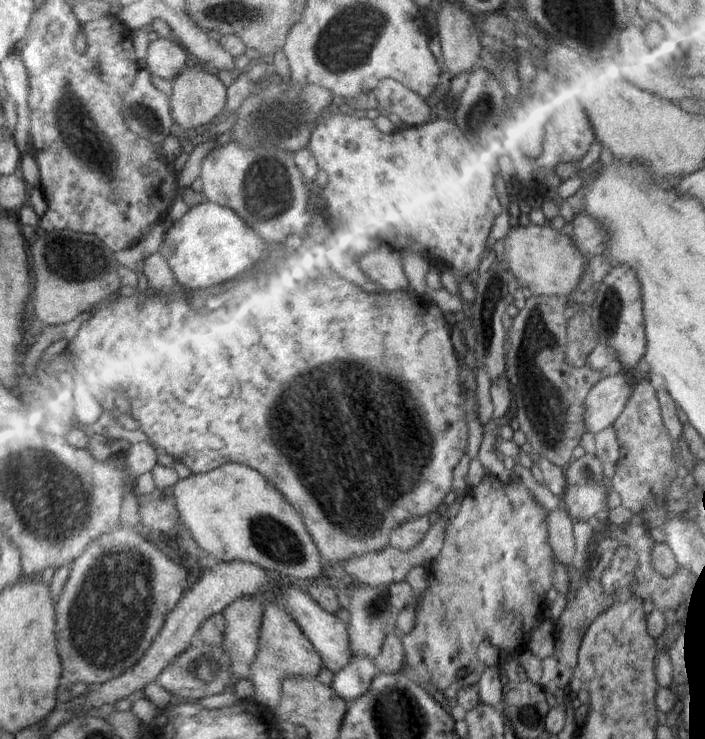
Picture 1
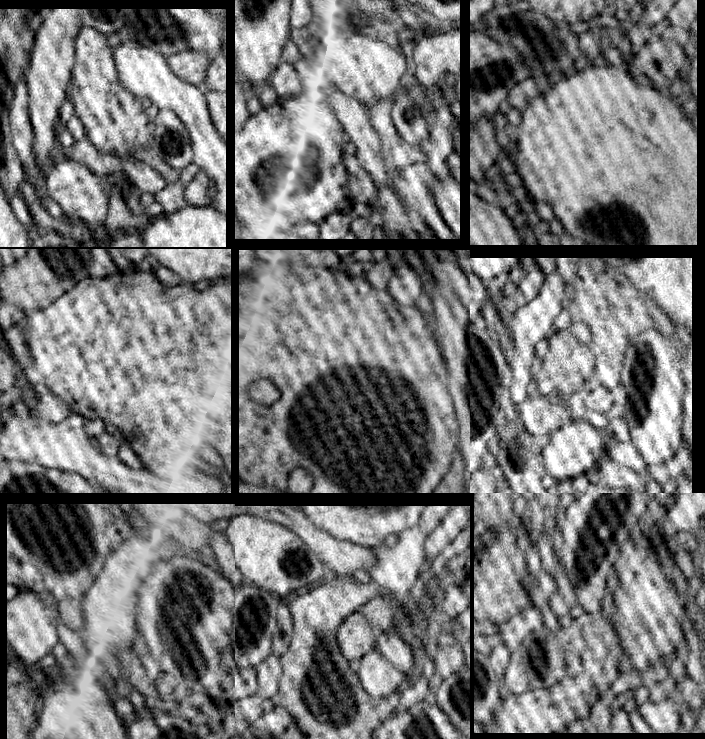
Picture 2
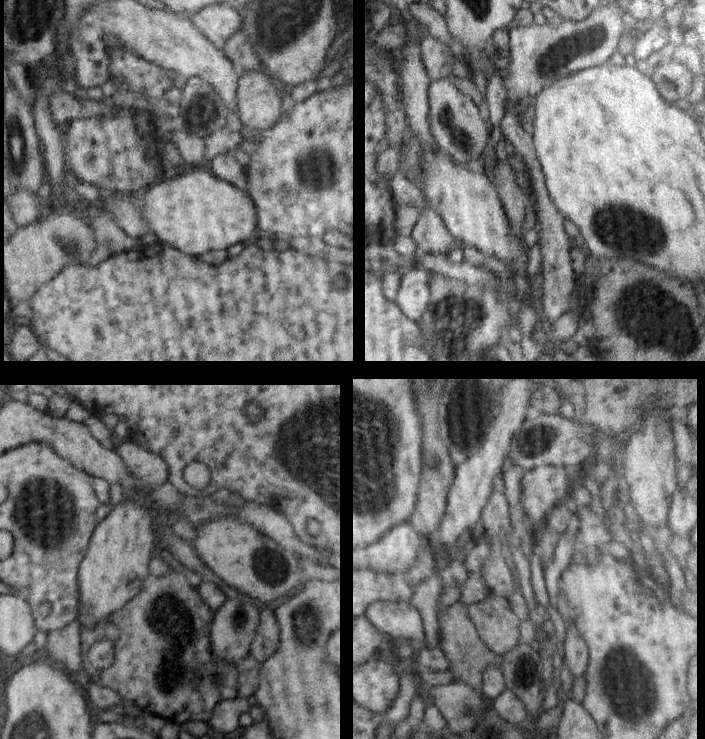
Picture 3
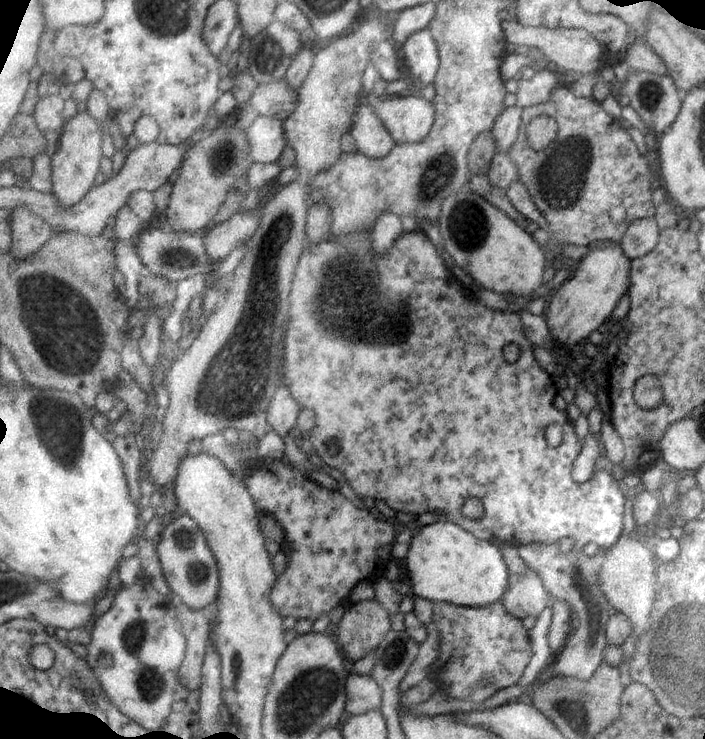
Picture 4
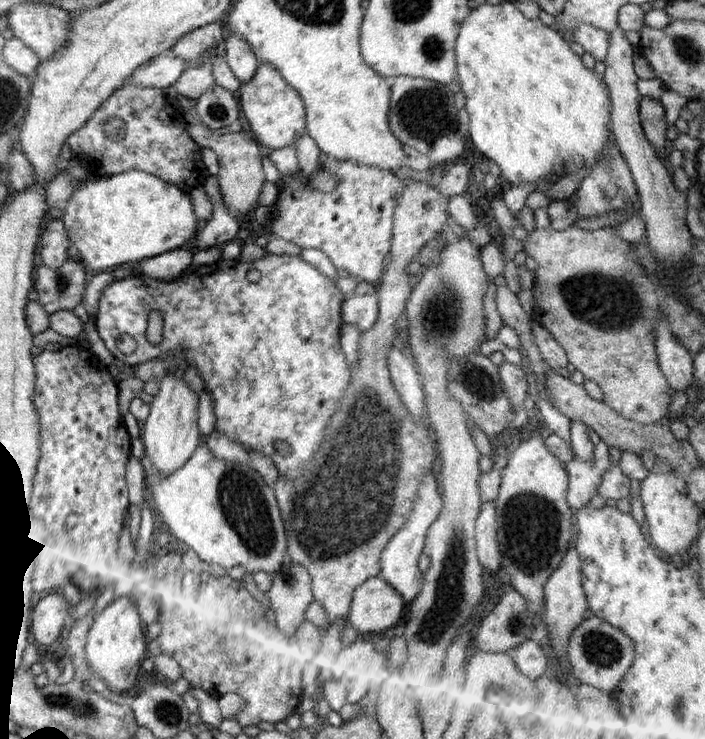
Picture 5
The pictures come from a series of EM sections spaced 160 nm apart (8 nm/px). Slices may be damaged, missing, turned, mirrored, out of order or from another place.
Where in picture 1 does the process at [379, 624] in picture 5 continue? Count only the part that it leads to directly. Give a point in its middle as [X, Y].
[286, 652]

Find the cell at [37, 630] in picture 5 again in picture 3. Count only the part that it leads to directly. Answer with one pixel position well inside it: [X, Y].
[8, 621]

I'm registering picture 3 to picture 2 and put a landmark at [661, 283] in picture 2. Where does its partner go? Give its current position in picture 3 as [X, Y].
[696, 290]

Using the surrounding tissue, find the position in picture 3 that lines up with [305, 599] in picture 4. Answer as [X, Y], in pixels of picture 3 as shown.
[320, 127]

